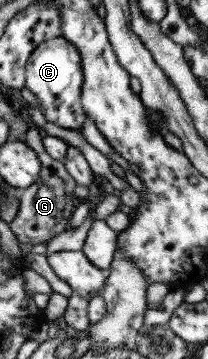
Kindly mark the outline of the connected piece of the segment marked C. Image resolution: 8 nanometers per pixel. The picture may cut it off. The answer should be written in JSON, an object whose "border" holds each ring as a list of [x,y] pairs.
{"border":[[[61,35],[38,44],[26,60],[24,87],[39,100],[46,121],[64,129],[79,129],[85,115],[80,105],[82,69],[77,49]]]}

